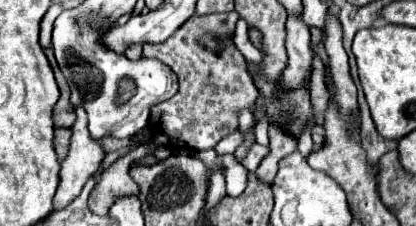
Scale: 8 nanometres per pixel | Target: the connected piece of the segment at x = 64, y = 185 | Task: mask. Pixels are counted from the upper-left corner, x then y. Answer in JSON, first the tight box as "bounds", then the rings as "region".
{"bounds":[54,108,104,210],"region":[[[76,108],[76,122],[72,126],[72,142],[60,170],[60,184],[54,196],[54,210],[68,206],[84,188],[84,182],[98,170],[104,158],[102,146],[90,138],[84,110]]]}

